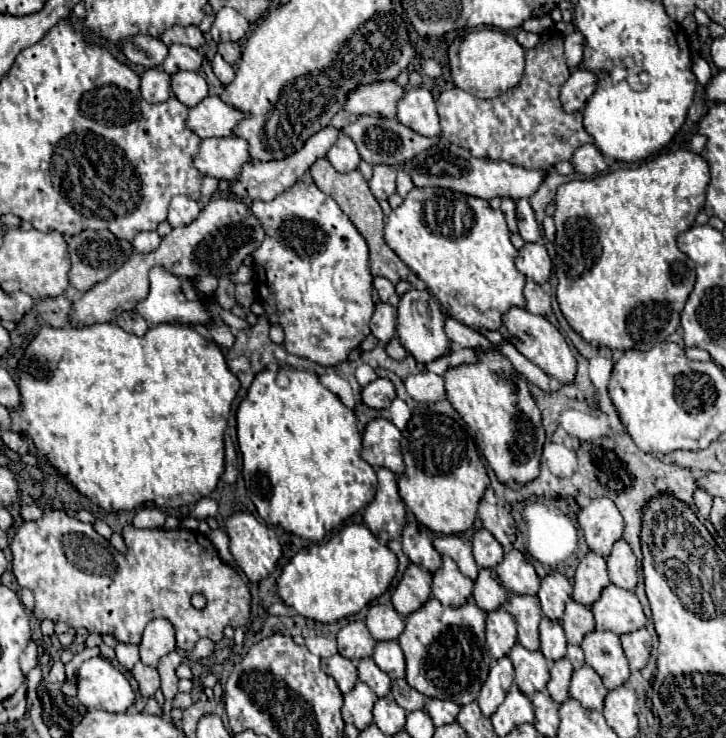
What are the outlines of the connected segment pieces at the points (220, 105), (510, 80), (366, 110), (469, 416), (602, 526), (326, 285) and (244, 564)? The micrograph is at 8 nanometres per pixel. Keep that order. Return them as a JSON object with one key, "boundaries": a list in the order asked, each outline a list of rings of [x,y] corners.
{"boundaries":[[[[206,96],[198,106],[188,110],[186,126],[200,138],[230,136],[232,128],[242,120],[238,110],[226,106],[218,96]]],[[[494,28],[470,30],[462,36],[458,46],[458,62],[450,68],[454,84],[476,98],[496,98],[498,94],[514,88],[524,70],[524,48],[514,42],[514,36]]],[[[376,82],[374,86],[360,86],[346,100],[346,110],[352,114],[370,114],[382,118],[396,118],[396,106],[404,96],[398,82]]],[[[478,346],[474,348],[476,352],[476,362],[464,362],[458,366],[452,366],[444,372],[444,388],[448,402],[454,406],[454,410],[462,416],[462,420],[470,426],[470,430],[476,434],[482,454],[488,460],[488,466],[494,470],[500,482],[508,480],[520,480],[520,482],[530,482],[538,476],[540,472],[540,454],[544,446],[544,426],[542,426],[542,410],[536,404],[534,394],[530,392],[528,380],[516,372],[512,366],[510,358],[498,352],[496,348],[484,348]]],[[[594,498],[578,514],[578,524],[594,554],[608,556],[610,546],[622,536],[622,516],[610,498]]],[[[298,180],[270,202],[254,200],[252,214],[260,220],[266,238],[254,250],[254,272],[258,302],[262,304],[270,326],[282,326],[284,348],[290,354],[308,358],[320,366],[336,366],[348,360],[348,354],[370,334],[368,322],[374,312],[372,274],[368,266],[368,246],[340,206],[324,194],[314,182]]],[[[234,512],[234,514],[230,514],[226,518],[224,526],[226,526],[226,534],[230,538],[230,552],[232,552],[234,560],[236,560],[236,564],[248,576],[248,580],[258,582],[258,580],[266,578],[274,570],[278,558],[282,556],[282,548],[278,544],[278,538],[276,538],[274,530],[270,530],[266,524],[260,524],[250,512]]]]}

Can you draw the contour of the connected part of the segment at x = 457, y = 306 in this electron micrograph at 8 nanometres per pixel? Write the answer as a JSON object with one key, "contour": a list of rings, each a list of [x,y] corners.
{"contour":[[[412,188],[404,202],[394,208],[384,228],[386,244],[398,254],[398,258],[432,290],[432,294],[446,306],[454,320],[472,326],[496,330],[502,326],[500,316],[510,306],[524,306],[522,296],[526,276],[514,266],[516,248],[508,238],[508,226],[500,210],[492,210],[486,200],[468,194],[458,194],[446,188]]]}

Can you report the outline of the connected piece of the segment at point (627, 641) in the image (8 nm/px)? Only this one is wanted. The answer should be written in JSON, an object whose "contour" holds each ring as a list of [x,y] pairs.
{"contour":[[[640,628],[640,630],[634,630],[634,632],[622,634],[620,640],[622,640],[624,654],[630,662],[630,670],[642,670],[648,662],[650,648],[652,648],[652,638],[650,638],[648,630]]]}

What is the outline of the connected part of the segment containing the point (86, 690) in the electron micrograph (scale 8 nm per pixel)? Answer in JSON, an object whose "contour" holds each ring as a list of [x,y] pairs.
{"contour":[[[96,656],[86,660],[80,670],[78,670],[78,700],[88,708],[88,710],[104,710],[104,712],[114,712],[122,714],[134,704],[134,690],[128,682],[128,678],[106,658]]]}

